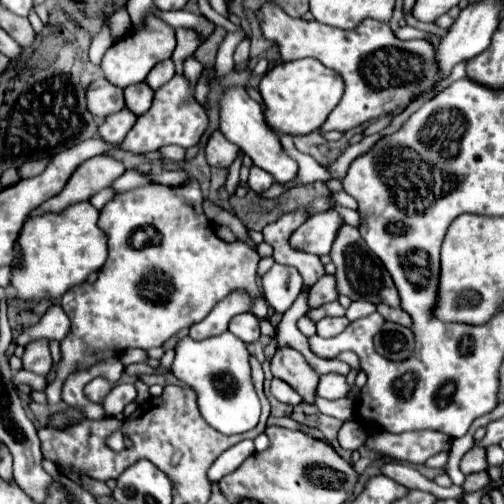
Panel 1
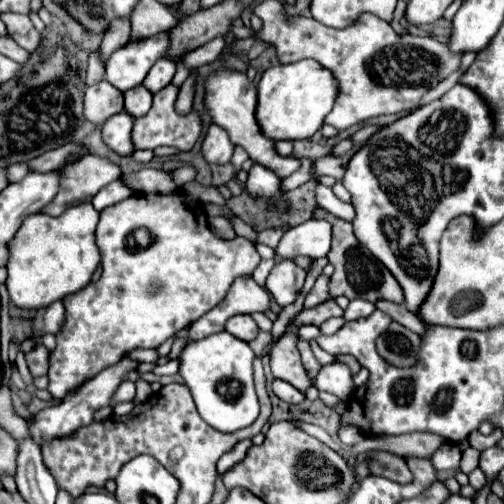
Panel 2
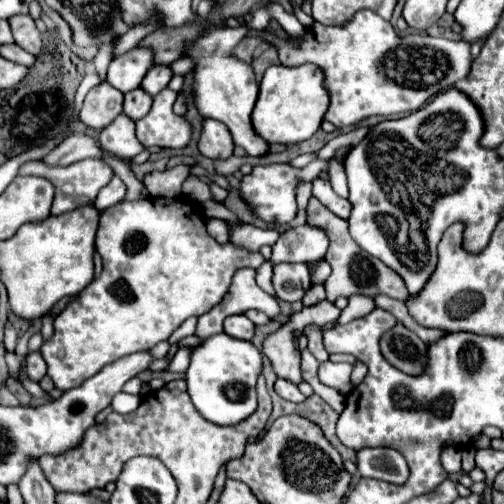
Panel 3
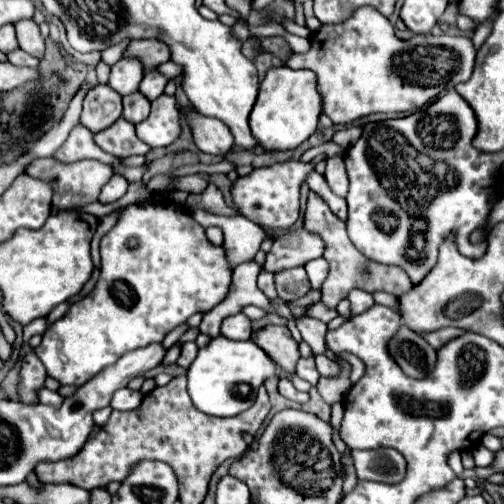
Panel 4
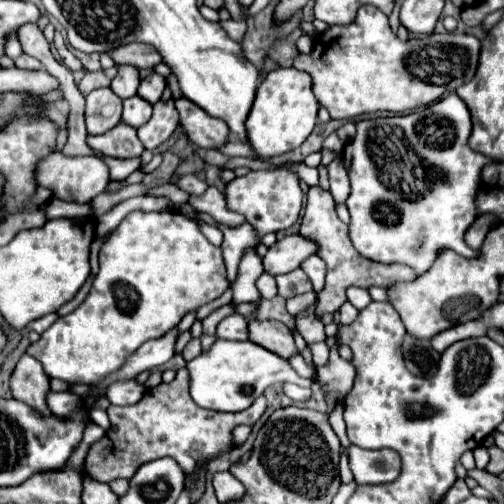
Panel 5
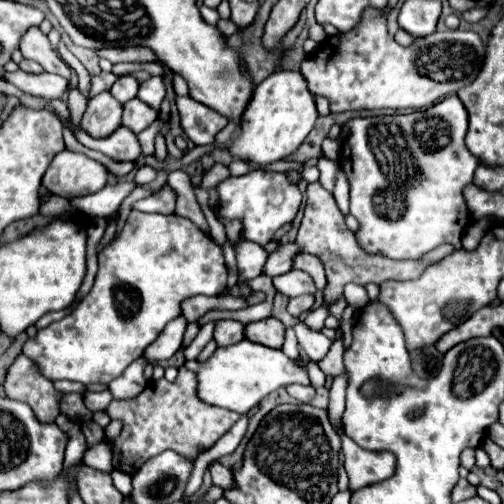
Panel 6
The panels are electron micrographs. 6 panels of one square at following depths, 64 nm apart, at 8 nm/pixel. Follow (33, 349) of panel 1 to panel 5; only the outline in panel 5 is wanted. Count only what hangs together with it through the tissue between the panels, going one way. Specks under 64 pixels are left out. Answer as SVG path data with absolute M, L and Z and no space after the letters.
M24 354L10 378L10 390L12 396L44 414L50 414L50 408L46 406L46 394L50 390L50 380L46 372L42 370L42 364L32 358L30 354Z

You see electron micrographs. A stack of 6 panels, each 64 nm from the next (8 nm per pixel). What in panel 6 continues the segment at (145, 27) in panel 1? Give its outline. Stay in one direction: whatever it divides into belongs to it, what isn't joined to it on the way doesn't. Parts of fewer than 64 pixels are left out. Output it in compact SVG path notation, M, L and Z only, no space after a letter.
M124 74L112 84L110 92L116 96L116 100L120 100L124 104L124 102L136 98L136 94L138 94L138 80L134 76L130 76L130 74Z

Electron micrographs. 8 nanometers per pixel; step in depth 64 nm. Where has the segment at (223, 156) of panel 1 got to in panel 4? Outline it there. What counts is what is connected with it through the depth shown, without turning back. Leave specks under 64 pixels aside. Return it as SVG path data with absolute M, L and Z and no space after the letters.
M190 110L188 116L194 134L194 144L198 146L200 152L212 156L226 156L232 150L234 140L228 126L222 120L200 116L194 110Z

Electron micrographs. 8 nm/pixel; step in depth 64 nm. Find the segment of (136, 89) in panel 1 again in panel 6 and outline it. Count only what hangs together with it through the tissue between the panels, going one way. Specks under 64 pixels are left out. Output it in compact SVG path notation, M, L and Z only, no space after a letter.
M132 98L124 104L124 116L122 116L122 124L126 128L130 128L134 134L142 132L148 124L152 124L152 120L158 118L158 112L154 108L148 108L148 104L144 104L138 98Z

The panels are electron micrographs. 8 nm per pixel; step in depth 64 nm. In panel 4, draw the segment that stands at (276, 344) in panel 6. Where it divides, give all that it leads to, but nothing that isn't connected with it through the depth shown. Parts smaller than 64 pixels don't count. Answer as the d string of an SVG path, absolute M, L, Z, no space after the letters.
M266 326L256 334L256 344L274 360L278 366L288 372L296 374L296 362L300 358L298 344L292 338L286 326Z

